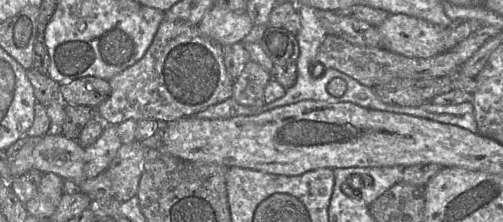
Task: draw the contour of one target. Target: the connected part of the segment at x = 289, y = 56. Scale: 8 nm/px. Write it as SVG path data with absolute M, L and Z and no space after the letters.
M268 25L260 45L273 64L276 65L296 63L299 57L299 45L296 36L284 27Z

